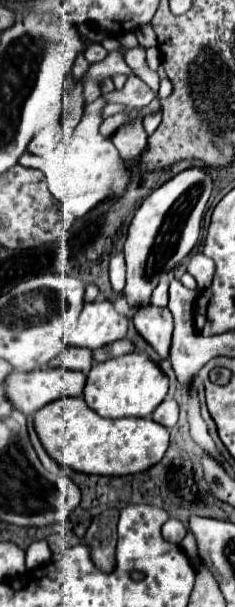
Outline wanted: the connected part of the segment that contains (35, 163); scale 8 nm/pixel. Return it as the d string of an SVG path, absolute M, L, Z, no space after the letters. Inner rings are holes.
M96 99L94 103L90 103L90 105L86 105L86 107L84 107L84 115L82 115L82 119L78 121L78 127L66 127L66 125L62 123L62 114L61 114L60 124L58 123L58 140L64 140L63 144L65 145L66 142L69 141L70 137L72 136L72 141L70 141L70 147L68 147L68 151L64 153L64 157L62 157L62 161L60 161L60 163L62 163L60 167L56 167L57 164L59 166L59 153L57 154L57 152L51 152L51 146L46 147L46 153L44 153L44 155L36 155L36 153L30 153L27 147L26 155L22 155L22 159L18 161L18 163L20 163L22 167L26 167L26 169L38 169L38 171L42 171L42 173L44 173L44 179L46 179L46 187L48 187L48 191L50 191L50 193L52 193L52 195L56 197L56 201L58 201L58 203L62 201L62 203L66 205L66 209L70 211L70 212L64 212L64 215L66 215L66 219L70 221L70 227L72 227L72 225L74 224L74 221L76 220L75 217L82 217L82 215L86 215L86 213L88 213L88 211L90 211L92 207L96 207L98 203L102 203L102 201L104 201L104 199L108 199L110 195L122 195L122 193L124 193L124 189L126 189L126 183L128 183L128 175L124 173L124 161L120 159L120 155L118 155L118 151L116 151L116 147L114 147L114 143L112 143L112 139L108 139L108 137L102 137L102 135L98 133L98 125L102 123L102 117L100 117L100 109L102 109L104 105L106 105L106 103L104 103L102 99Z

